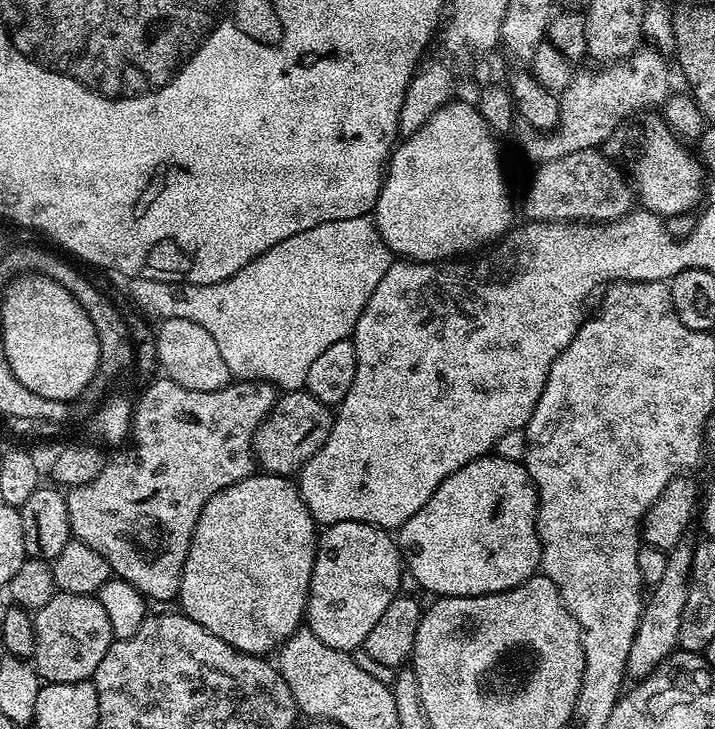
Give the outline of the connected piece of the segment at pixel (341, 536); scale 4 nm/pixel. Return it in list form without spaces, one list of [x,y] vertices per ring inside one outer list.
[[[338,522],[327,525],[316,541],[314,570],[310,574],[306,626],[314,634],[318,634],[318,638],[322,638],[326,646],[334,646],[334,650],[351,654],[357,648],[363,648],[366,634],[374,630],[386,606],[390,606],[390,602],[394,602],[400,592],[400,575],[404,570],[399,543],[389,529],[376,528],[366,522]]]

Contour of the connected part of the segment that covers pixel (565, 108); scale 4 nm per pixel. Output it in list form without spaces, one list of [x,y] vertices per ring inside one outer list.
[[[637,49],[625,60],[601,67],[604,69],[598,74],[592,74],[588,70],[580,73],[577,71],[563,91],[559,93],[560,114],[556,127],[547,132],[541,132],[539,129],[531,128],[528,125],[521,127],[520,134],[523,138],[520,144],[527,158],[534,161],[534,164],[541,164],[552,161],[554,158],[565,157],[566,154],[577,153],[578,150],[601,147],[626,122],[624,120],[632,115],[635,117],[653,110],[657,103],[664,98],[664,90],[672,90],[672,80],[670,80],[670,72],[666,64],[667,59],[663,53],[657,49],[651,49]]]

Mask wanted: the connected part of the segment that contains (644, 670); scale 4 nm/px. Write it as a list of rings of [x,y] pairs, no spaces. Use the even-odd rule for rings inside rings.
[[[681,542],[668,552],[666,570],[662,573],[662,579],[651,585],[646,603],[643,605],[640,621],[636,627],[636,636],[630,646],[630,658],[628,659],[627,675],[633,676],[633,681],[639,682],[673,652],[677,651],[680,643],[680,627],[682,626],[682,614],[686,610],[686,598],[688,597],[688,582],[692,579],[692,549],[693,545]]]

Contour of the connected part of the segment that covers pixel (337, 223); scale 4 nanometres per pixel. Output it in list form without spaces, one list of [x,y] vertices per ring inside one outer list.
[[[366,215],[358,218],[335,220],[334,222],[322,222],[322,226],[302,230],[302,234],[294,234],[290,238],[278,242],[278,246],[266,250],[261,256],[251,260],[245,268],[238,270],[238,274],[234,274],[217,284],[167,284],[161,280],[151,280],[141,276],[131,277],[127,284],[133,302],[142,311],[156,316],[155,318],[160,320],[186,318],[190,322],[198,322],[198,326],[202,326],[202,330],[206,330],[206,334],[210,334],[210,338],[214,338],[214,342],[218,342],[218,350],[236,380],[266,380],[270,384],[275,384],[277,389],[284,392],[294,392],[304,388],[306,374],[310,374],[310,366],[317,360],[318,354],[322,354],[322,350],[326,350],[326,346],[334,346],[334,342],[342,342],[351,337],[366,302],[370,302],[370,294],[374,294],[378,282],[382,282],[382,274],[386,274],[386,270],[393,262],[393,254],[386,246],[386,242],[382,242],[375,219],[371,215]]]

